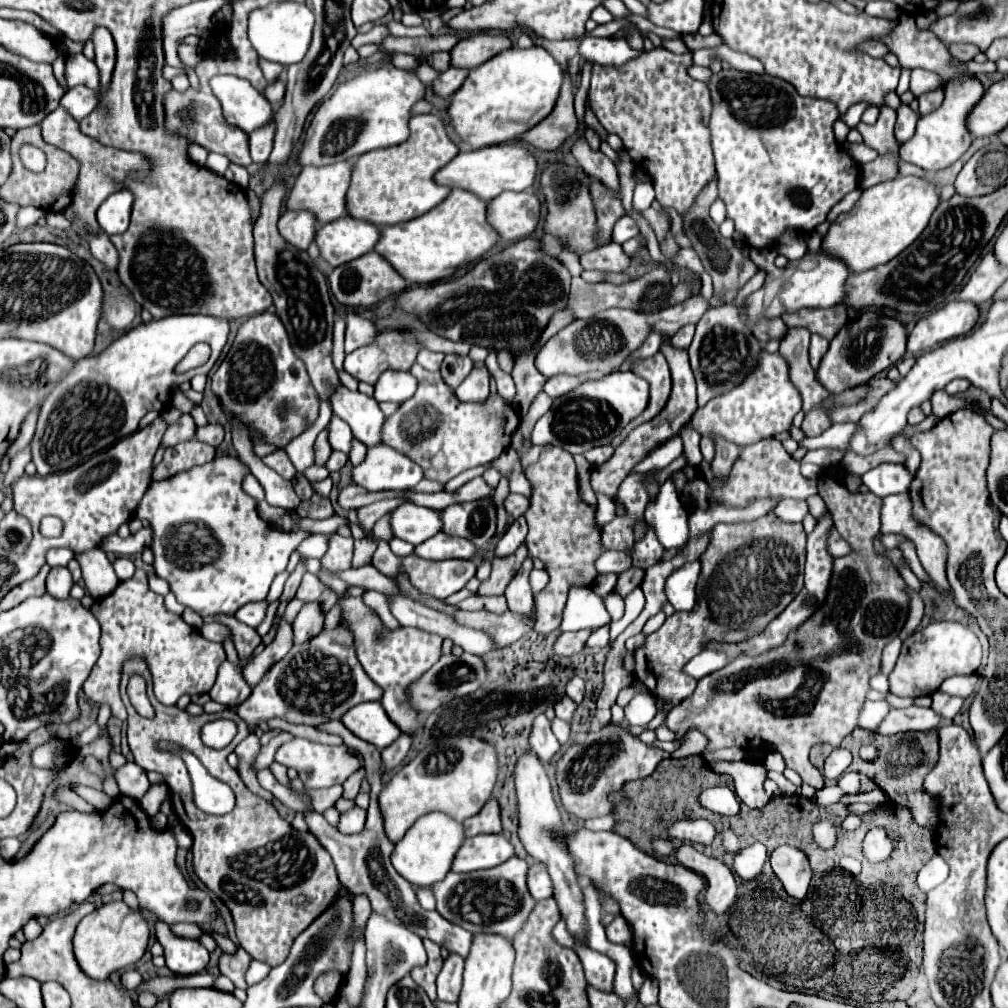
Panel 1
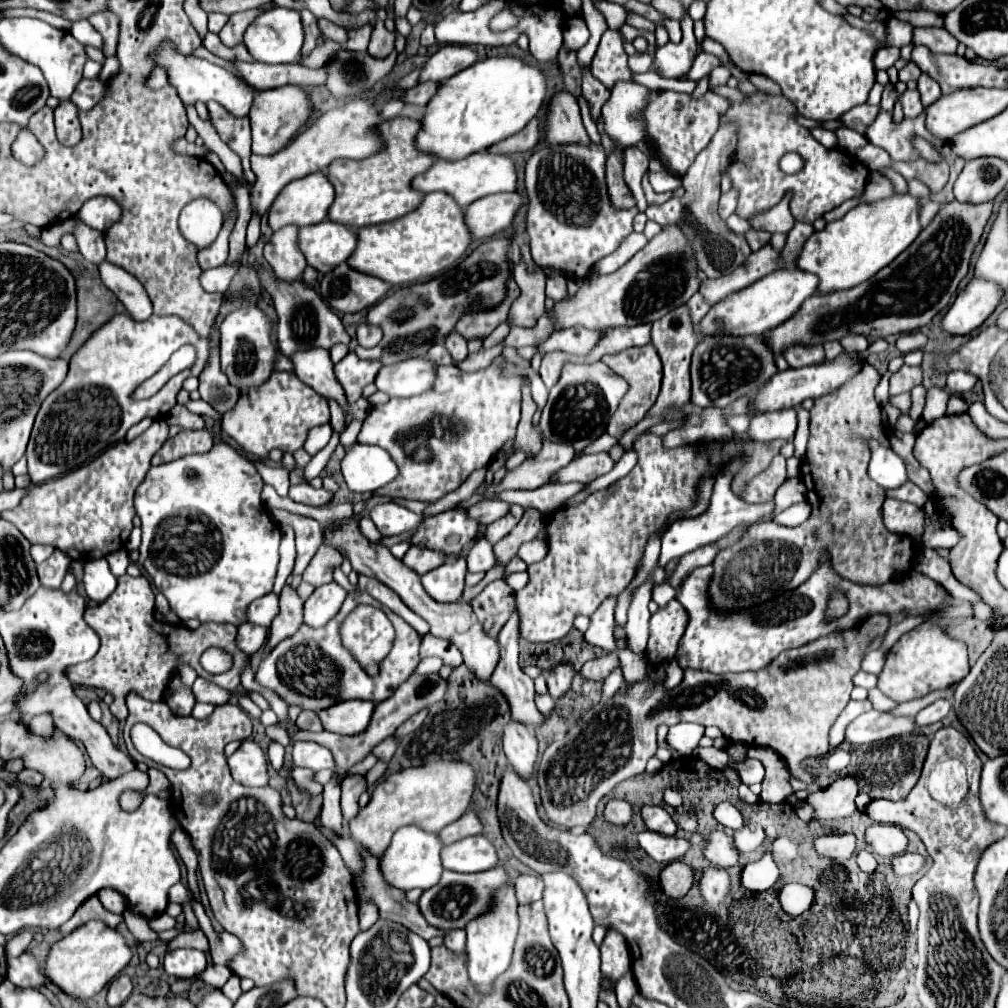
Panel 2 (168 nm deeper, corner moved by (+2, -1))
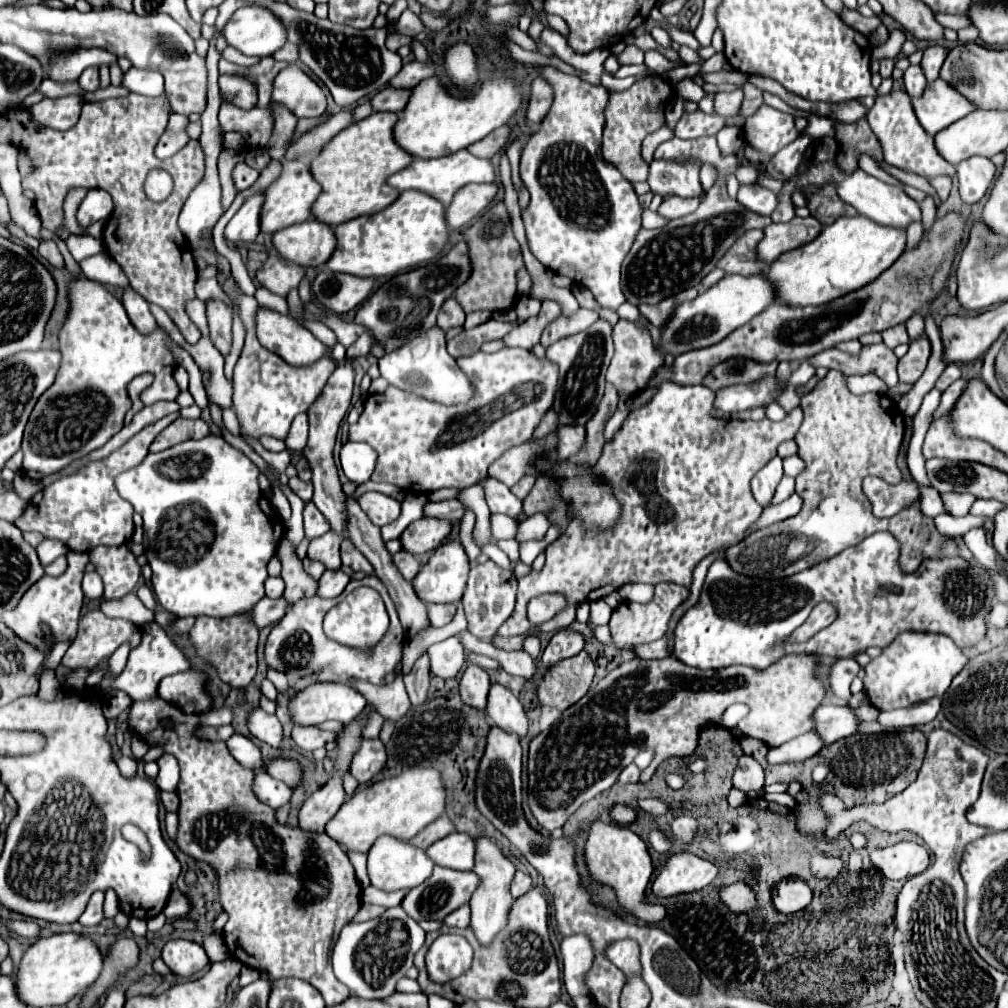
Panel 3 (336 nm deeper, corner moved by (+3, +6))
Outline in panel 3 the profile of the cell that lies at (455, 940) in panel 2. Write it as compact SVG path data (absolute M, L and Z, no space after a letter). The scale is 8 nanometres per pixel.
M461 906L459 910L455 910L453 914L449 914L443 924L451 926L451 928L467 928L469 926L469 906Z

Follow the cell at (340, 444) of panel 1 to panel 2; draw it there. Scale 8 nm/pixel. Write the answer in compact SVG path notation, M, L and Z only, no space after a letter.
M328 423L310 429L306 435L306 441L304 441L304 451L310 455L316 455L322 447L328 445L330 437L332 437L332 427Z

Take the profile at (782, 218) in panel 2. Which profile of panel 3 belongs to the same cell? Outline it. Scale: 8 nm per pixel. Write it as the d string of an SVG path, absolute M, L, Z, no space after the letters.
M751 184L751 186L741 186L739 188L737 202L741 206L745 206L747 210L759 214L759 216L771 216L773 210L779 204L779 198L771 190L761 188L757 184Z

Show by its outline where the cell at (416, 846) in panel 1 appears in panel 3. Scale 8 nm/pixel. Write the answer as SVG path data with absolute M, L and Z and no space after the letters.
M393 836L377 838L373 848L369 850L369 860L367 860L371 884L385 892L401 890L401 888L411 890L411 888L419 886L421 882L425 882L431 876L433 866L435 866L435 862L425 854L423 848L417 848L409 840L401 840L401 838L393 838Z

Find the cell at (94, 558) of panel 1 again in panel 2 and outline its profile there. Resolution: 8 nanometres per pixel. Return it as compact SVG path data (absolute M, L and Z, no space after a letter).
M106 559L86 561L84 565L84 589L92 601L106 601L110 593L116 589L116 577L108 569Z

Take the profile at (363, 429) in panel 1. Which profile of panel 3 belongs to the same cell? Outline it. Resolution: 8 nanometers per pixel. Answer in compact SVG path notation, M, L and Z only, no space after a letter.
M269 308L257 312L257 338L291 366L311 366L329 354L329 348L305 326Z

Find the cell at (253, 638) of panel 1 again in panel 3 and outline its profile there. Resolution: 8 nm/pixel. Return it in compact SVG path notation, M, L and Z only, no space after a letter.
M261 598L261 602L257 602L257 606L251 612L251 622L261 630L265 626L271 626L275 622L279 622L285 612L287 612L287 604L283 598L277 600L269 600L269 598Z

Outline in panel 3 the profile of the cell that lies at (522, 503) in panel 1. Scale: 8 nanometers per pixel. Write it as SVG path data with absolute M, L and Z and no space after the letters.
M443 500L443 502L429 502L425 506L425 516L435 516L435 518L447 518L459 522L463 514L467 512L467 506L461 504L459 500Z

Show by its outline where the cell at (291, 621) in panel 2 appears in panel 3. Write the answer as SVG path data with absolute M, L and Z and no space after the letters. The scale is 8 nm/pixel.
M283 538L279 544L279 558L283 564L281 578L285 580L283 598L289 602L289 606L293 606L301 598L311 598L317 592L317 582L313 578L309 578L309 574L305 574L303 564L297 558L297 554L293 552L287 538Z

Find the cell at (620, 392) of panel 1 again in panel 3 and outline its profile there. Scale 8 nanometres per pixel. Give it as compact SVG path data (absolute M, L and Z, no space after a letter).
M597 320L593 326L589 326L589 330L579 332L571 338L563 338L547 348L547 358L559 366L557 394L551 406L557 412L559 426L585 426L597 412L597 406L605 394L605 374L611 356L611 324L605 320Z

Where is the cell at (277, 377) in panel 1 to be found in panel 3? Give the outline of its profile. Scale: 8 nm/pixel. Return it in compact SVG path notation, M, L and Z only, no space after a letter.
M207 302L209 334L217 350L227 356L231 352L231 308L225 302Z

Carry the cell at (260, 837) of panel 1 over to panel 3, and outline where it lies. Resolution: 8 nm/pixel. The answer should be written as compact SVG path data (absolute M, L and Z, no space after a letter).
M163 698L133 702L127 718L129 730L141 736L147 746L161 746L165 754L173 754L179 760L181 780L177 786L177 846L195 860L209 864L217 874L219 902L229 916L223 928L223 940L231 956L249 968L265 972L269 980L301 978L321 992L327 1006L337 1006L349 998L349 990L335 978L333 966L329 966L329 954L343 926L347 926L361 908L361 884L347 854L333 838L329 838L325 832L311 832L301 830L299 826L279 824L275 810L265 806L253 794L255 774L245 770L229 754L223 740L199 736L199 730L205 726L219 728L231 722L233 710L225 704L211 708L205 714L185 714L181 708L165 702Z

